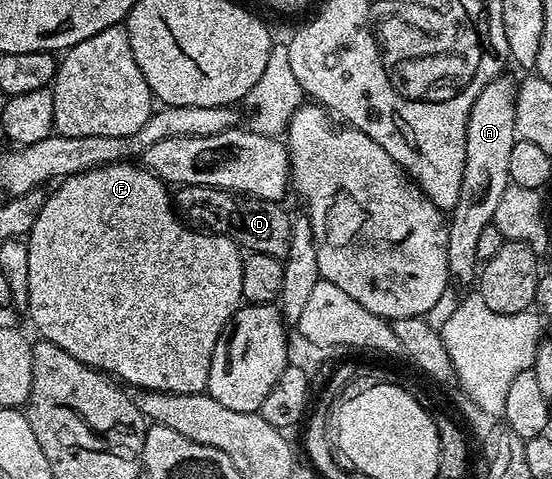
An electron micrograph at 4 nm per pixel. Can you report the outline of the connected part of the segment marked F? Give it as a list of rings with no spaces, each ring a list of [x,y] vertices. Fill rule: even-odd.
[[[137,162],[100,164],[97,168],[87,169],[86,172],[76,172],[73,176],[64,177],[54,188],[57,189],[46,195],[43,206],[31,230],[27,233],[29,246],[27,315],[33,319],[34,326],[41,331],[40,335],[54,343],[55,346],[61,347],[67,354],[73,355],[87,367],[116,378],[130,389],[177,392],[179,395],[192,392],[204,393],[209,387],[209,371],[211,370],[211,358],[215,354],[215,346],[226,335],[233,315],[243,304],[241,298],[243,290],[242,249],[237,247],[234,240],[228,240],[226,236],[214,236],[204,230],[194,230],[184,223],[175,211],[175,204],[165,181],[148,172]]]

